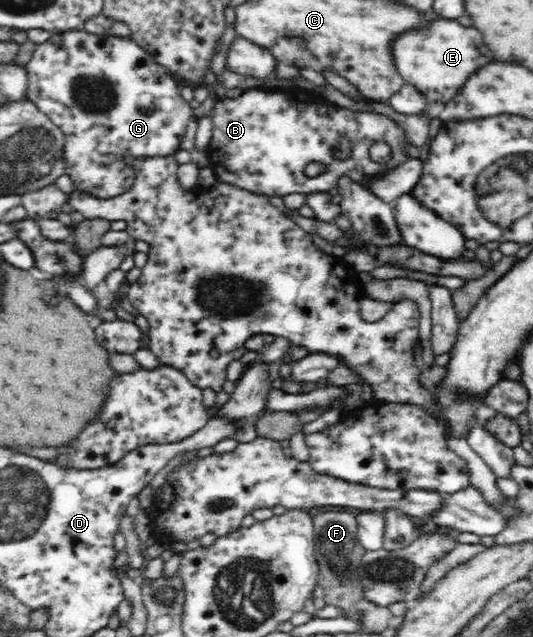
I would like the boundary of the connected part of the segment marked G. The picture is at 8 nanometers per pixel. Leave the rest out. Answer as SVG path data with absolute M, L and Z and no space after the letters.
M83 29L77 31L65 31L65 33L53 32L53 35L42 44L37 44L32 59L26 64L28 73L27 98L31 100L43 113L50 117L50 120L65 134L65 145L63 147L63 159L65 160L65 171L73 180L79 191L89 193L97 199L112 199L117 195L122 195L129 189L135 181L135 171L127 162L127 157L165 157L174 155L179 150L179 144L185 135L187 123L192 114L192 108L181 96L181 89L175 79L171 78L171 73L165 67L153 60L147 51L137 45L130 37L101 37L94 33L87 33Z

